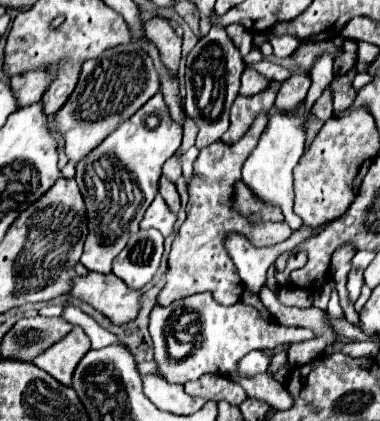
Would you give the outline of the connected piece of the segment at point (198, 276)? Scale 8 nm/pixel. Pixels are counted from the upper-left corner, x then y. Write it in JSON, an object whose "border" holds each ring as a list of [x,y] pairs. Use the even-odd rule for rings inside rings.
{"border":[[[263,114],[263,126],[259,124],[251,126],[249,132],[239,142],[225,144],[217,140],[215,144],[199,152],[195,160],[195,176],[189,182],[187,220],[181,224],[179,234],[169,252],[167,284],[157,296],[157,302],[161,306],[169,306],[173,300],[185,298],[195,292],[213,292],[213,298],[223,306],[231,306],[239,302],[243,284],[239,280],[239,274],[235,272],[235,264],[231,256],[223,248],[223,236],[227,232],[245,234],[253,246],[275,246],[291,236],[291,228],[287,228],[287,222],[251,224],[231,208],[233,184],[241,180],[241,166],[257,146],[257,140],[265,130],[265,126],[267,126],[267,116]]]}

